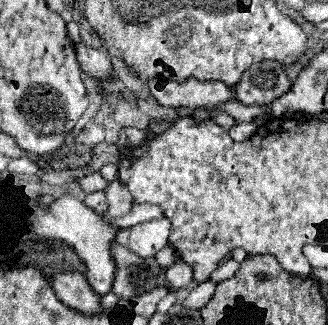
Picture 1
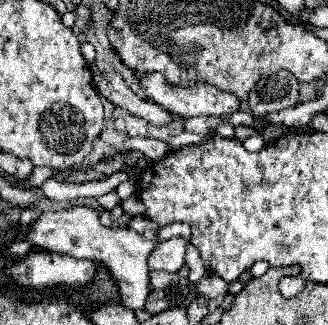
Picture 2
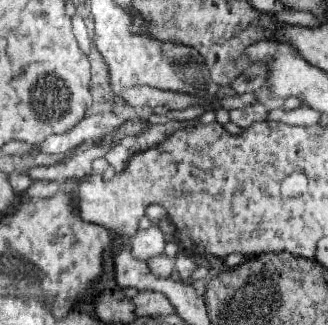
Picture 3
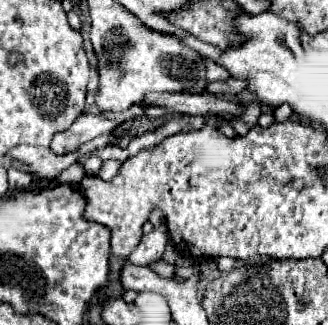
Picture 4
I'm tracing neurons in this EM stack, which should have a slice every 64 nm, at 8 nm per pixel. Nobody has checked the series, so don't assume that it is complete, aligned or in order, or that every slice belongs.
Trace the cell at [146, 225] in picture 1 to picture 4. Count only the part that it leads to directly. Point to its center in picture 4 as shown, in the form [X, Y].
[151, 249]

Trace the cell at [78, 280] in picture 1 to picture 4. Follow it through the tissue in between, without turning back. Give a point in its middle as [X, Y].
[116, 313]

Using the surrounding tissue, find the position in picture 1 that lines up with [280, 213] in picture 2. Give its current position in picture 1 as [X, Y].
[257, 205]

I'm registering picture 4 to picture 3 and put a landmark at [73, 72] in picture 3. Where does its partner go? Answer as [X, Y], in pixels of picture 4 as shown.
[73, 72]

